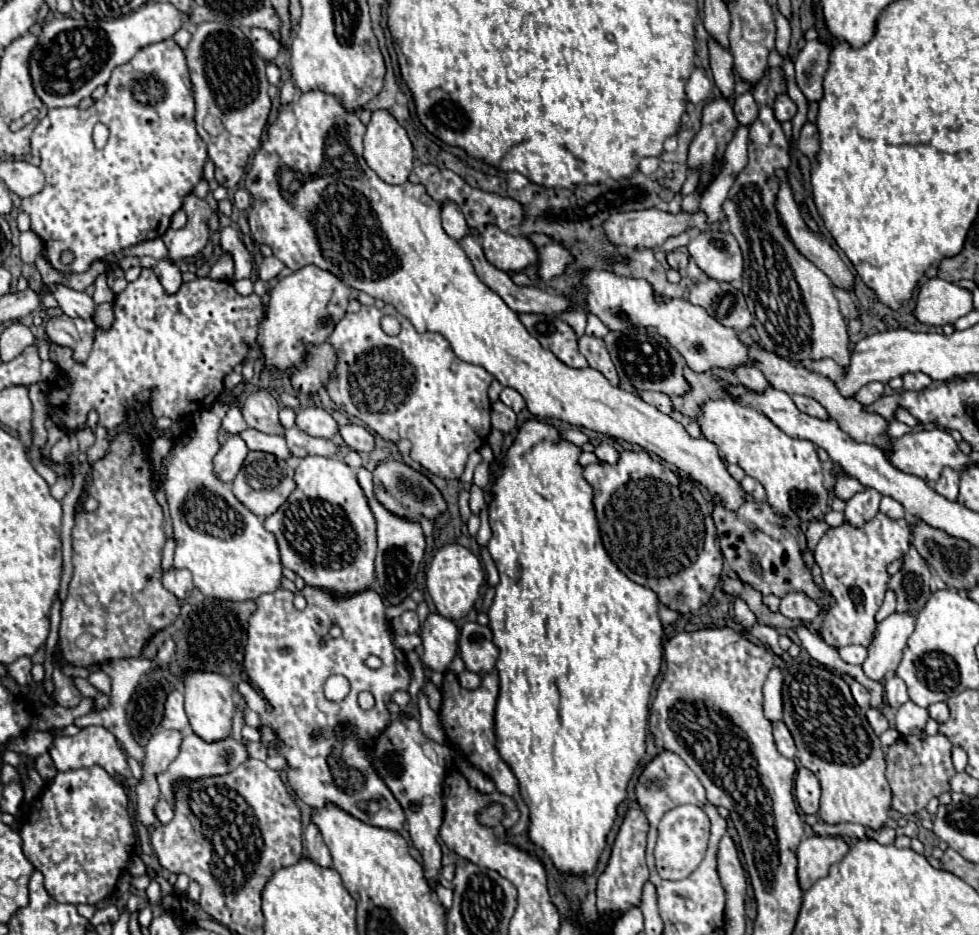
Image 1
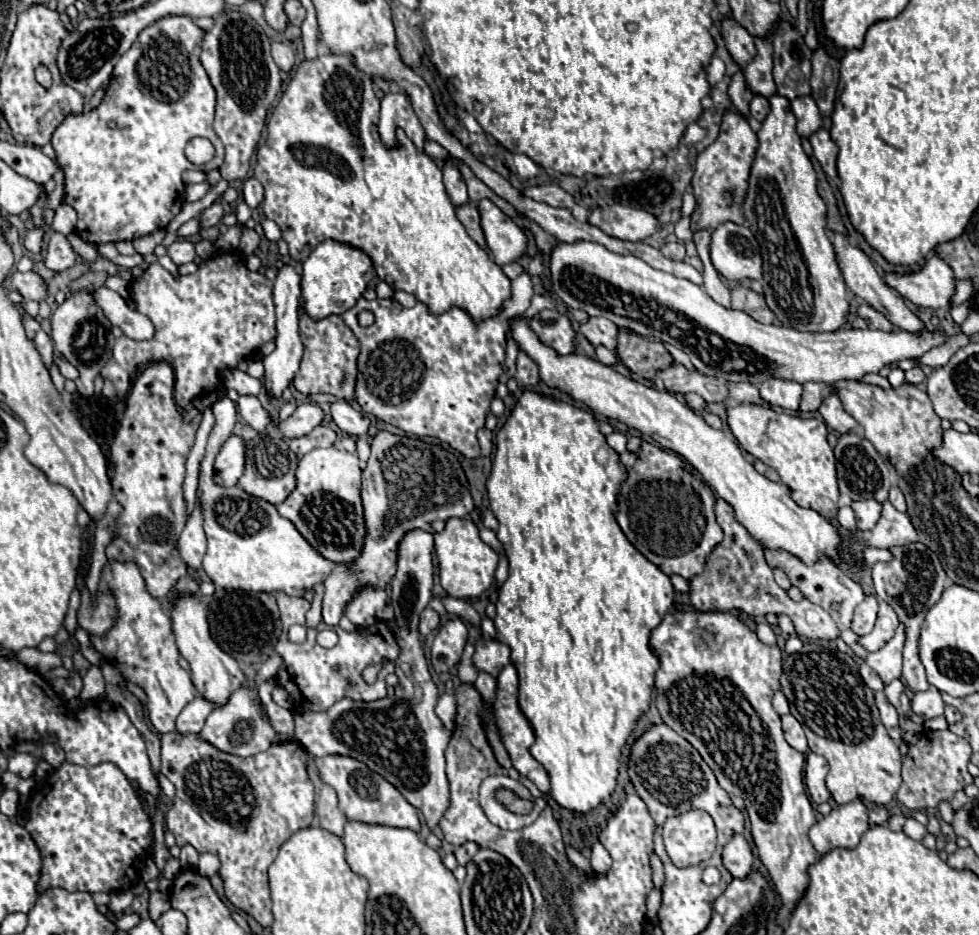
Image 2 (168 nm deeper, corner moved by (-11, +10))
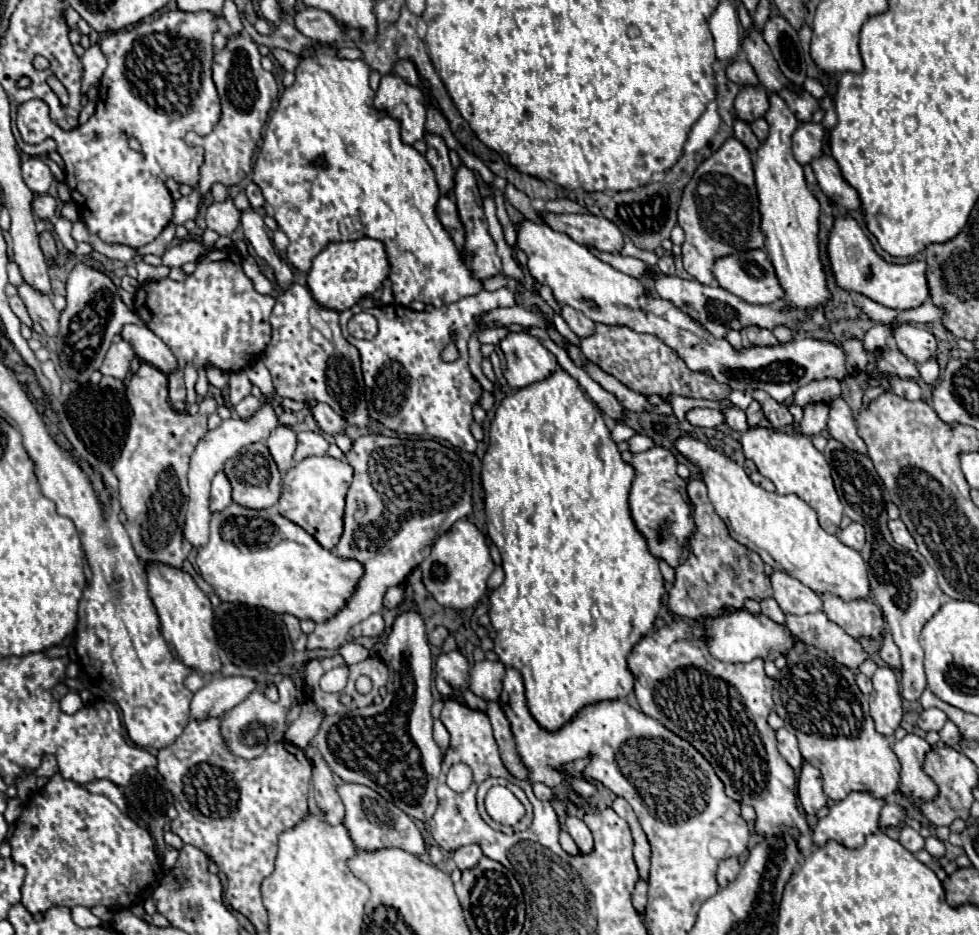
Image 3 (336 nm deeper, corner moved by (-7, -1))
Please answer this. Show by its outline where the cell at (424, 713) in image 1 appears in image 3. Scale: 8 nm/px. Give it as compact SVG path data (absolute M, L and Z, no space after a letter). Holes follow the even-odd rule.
M459 650L441 652L435 660L435 672L437 676L445 678L453 688L467 688L469 662Z

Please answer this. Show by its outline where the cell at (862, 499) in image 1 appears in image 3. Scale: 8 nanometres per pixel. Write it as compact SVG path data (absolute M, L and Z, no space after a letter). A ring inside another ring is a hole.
M851 522L845 530L839 532L839 540L855 550L861 550L865 544L865 528L859 522Z

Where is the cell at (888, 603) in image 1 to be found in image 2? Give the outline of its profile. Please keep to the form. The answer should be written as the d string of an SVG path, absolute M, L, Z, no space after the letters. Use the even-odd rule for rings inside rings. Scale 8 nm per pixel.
M879 603L877 623L875 623L875 627L873 627L873 631L869 635L859 639L859 643L867 651L877 651L877 649L881 649L893 637L897 625L899 625L899 621L897 621L897 615L891 609L891 605L889 603Z

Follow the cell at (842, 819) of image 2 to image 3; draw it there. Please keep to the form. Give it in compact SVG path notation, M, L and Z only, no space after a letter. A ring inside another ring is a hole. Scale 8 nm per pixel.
M851 792L845 800L841 802L835 802L831 808L829 808L829 814L817 822L815 830L813 830L813 844L815 846L825 846L829 840L835 840L847 848L861 848L865 838L869 834L875 834L877 828L877 818L879 818L879 812L883 808L883 800L879 798L873 798L871 794L867 792Z

